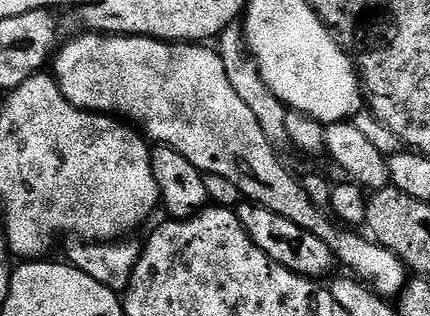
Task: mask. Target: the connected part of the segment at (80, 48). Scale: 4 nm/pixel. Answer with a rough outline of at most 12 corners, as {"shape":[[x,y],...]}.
{"shape":[[83,32],[70,104],[126,120],[313,232],[379,297],[403,261],[332,221],[275,155],[218,49]]}

